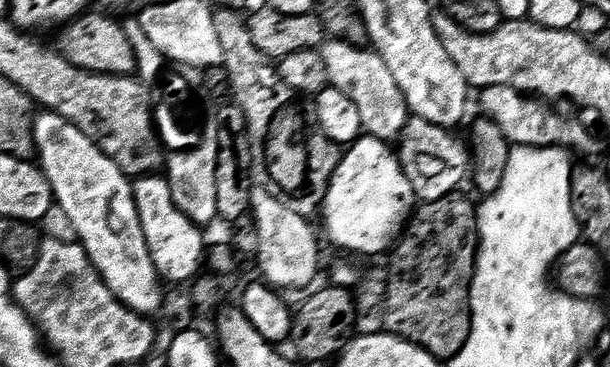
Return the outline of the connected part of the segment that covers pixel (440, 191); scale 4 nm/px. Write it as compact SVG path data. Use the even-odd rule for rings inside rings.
M417 116L407 117L396 142L396 153L406 179L412 184L415 199L422 202L440 200L455 193L468 178L468 150L453 138L445 126L437 126Z

